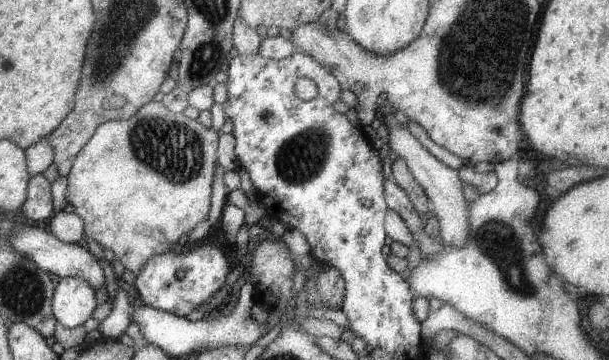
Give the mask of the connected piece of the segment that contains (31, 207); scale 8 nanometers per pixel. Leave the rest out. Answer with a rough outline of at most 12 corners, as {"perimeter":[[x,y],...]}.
{"perimeter":[[42,173],[28,178],[20,213],[28,221],[52,215],[50,182]]}

